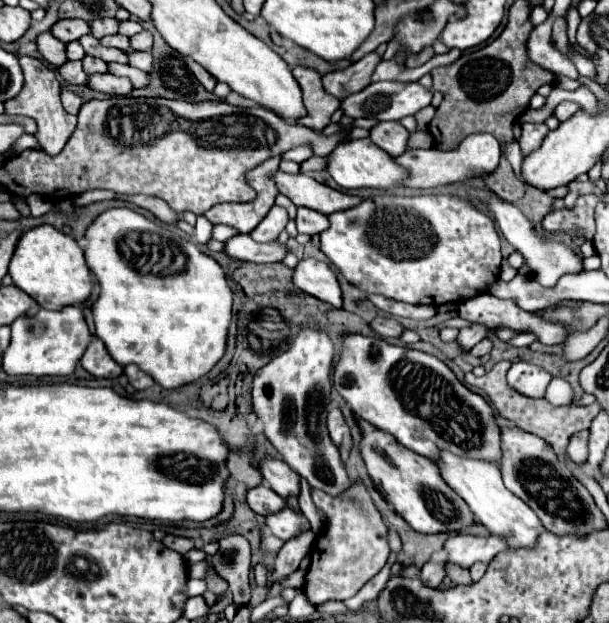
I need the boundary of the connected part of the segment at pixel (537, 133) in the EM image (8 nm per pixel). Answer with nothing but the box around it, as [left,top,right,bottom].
[518,123,548,155]

